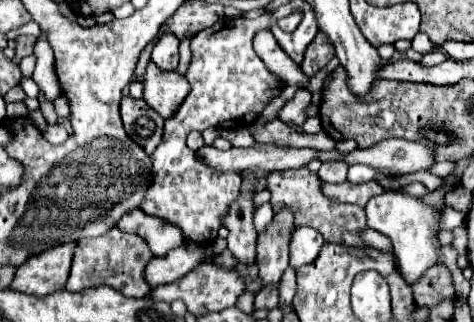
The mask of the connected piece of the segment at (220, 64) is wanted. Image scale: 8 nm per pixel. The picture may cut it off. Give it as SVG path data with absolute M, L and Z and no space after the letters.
M241 16L241 18L223 18L215 26L203 30L203 34L197 34L191 40L191 64L185 74L187 82L191 84L191 92L181 104L181 108L175 112L173 118L165 122L165 132L161 144L151 154L153 162L153 178L151 186L147 188L145 200L139 204L139 208L149 214L157 216L169 224L175 224L181 228L183 238L197 244L209 244L213 238L217 238L217 230L221 228L221 214L227 212L227 206L235 200L235 194L239 194L241 178L237 172L219 172L215 168L209 168L201 162L197 162L195 152L187 148L185 138L193 130L205 130L205 128L245 128L251 126L263 112L263 108L283 92L283 82L271 74L257 56L253 56L253 20Z

